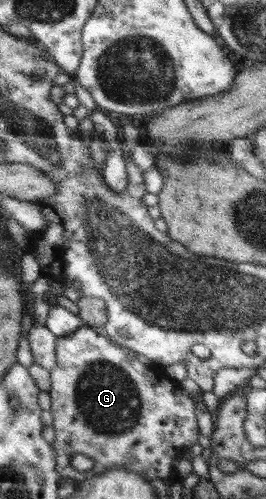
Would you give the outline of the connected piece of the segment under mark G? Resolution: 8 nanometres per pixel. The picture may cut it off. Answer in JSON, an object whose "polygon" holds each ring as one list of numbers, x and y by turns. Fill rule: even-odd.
{"polygon":[[84,324,82,327,77,328,74,332,57,337,55,344,55,355,57,358,56,364,50,371,51,388,48,394,51,398,50,412,53,416,52,428,55,430,54,450,57,452,56,461,58,462,57,470,62,477,74,479,80,483,88,478,96,477,111,468,117,466,123,466,130,472,137,472,148,480,154,478,172,479,175,473,174,460,184,457,186,446,192,446,199,442,199,422,196,414,196,403,192,399,190,393,180,386,178,382,172,379,160,378,158,374,155,374,147,365,144,365,139,359,128,358,128,354,124,352,124,347,114,342,114,340,108,339,108,336,102,336,96,333,92,327],[74,454,84,454,94,460,94,466,86,471,78,471,71,466,70,460]]}

